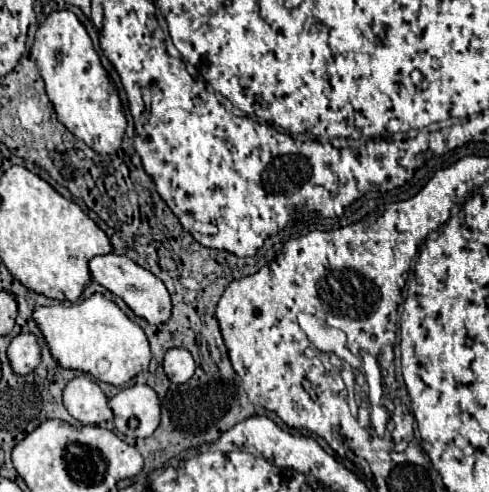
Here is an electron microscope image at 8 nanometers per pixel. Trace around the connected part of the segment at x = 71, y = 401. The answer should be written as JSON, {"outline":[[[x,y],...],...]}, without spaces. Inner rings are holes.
{"outline":[[[85,375],[75,377],[67,383],[63,391],[63,403],[67,411],[83,425],[99,425],[113,417],[105,393],[93,379]]]}

